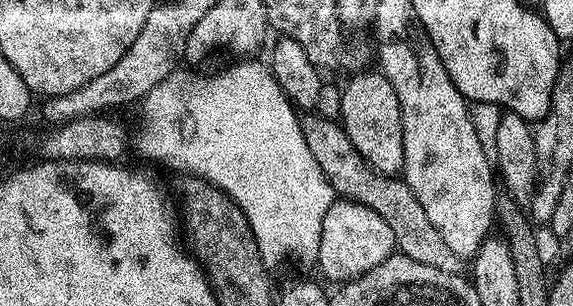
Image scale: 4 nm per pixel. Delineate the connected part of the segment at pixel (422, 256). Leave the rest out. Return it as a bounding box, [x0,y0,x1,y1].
[301,114,464,274]

